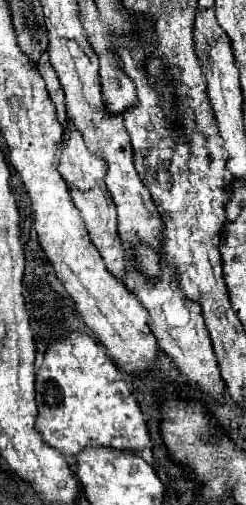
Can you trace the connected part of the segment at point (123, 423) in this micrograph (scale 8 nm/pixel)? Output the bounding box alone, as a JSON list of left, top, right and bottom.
[35,334,153,456]

